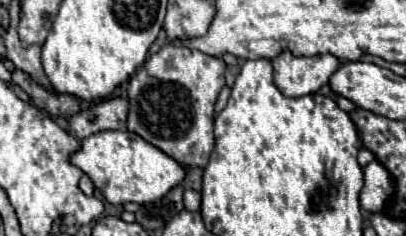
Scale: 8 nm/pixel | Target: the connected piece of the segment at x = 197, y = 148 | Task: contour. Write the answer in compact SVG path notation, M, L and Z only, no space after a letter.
M167 42L129 80L127 130L143 136L181 166L205 168L215 146L213 106L223 86L225 62L221 58Z

